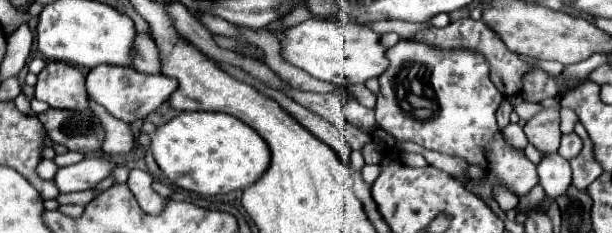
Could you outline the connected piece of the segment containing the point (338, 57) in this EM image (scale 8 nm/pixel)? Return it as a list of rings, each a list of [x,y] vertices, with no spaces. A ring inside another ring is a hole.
[[[311,18],[297,26],[291,26],[285,32],[281,54],[289,64],[309,72],[317,80],[331,82],[339,88],[365,84],[371,78],[379,78],[389,68],[389,60],[385,58],[385,46],[381,42],[381,34],[373,32],[367,26],[347,24],[341,20]]]

